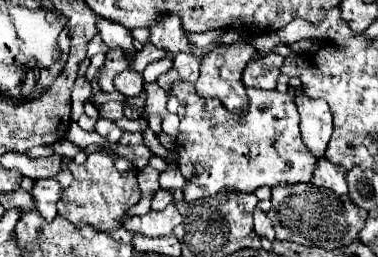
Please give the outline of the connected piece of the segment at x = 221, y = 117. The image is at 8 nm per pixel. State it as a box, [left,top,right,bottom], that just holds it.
[172,80,314,202]

